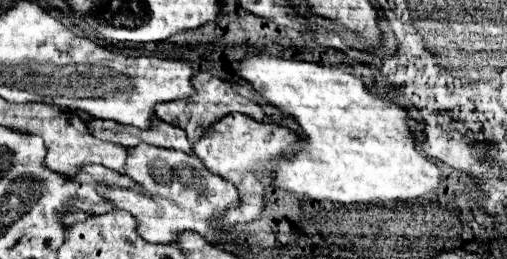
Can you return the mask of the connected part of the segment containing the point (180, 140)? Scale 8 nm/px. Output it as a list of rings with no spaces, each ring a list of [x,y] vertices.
[[[158,122],[154,124],[154,128],[150,128],[150,132],[158,132],[160,136],[160,146],[162,148],[172,148],[172,150],[184,150],[184,152],[194,152],[188,138],[186,138],[186,132],[180,130],[178,126],[172,126],[172,124],[166,124],[166,122]]]

